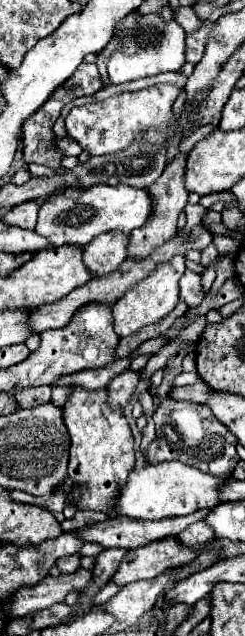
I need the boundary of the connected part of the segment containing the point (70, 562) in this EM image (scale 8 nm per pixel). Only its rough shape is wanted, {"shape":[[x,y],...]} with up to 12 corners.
{"shape":[[81,554],[59,558],[55,566],[63,574],[79,568]]}

